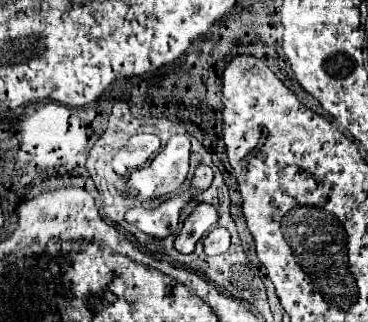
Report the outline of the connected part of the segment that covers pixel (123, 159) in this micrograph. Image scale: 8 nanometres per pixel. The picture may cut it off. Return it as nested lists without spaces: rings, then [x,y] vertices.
[[[134,135],[114,155],[112,169],[118,175],[128,175],[128,173],[140,169],[158,149],[160,149],[160,139],[156,135]]]

